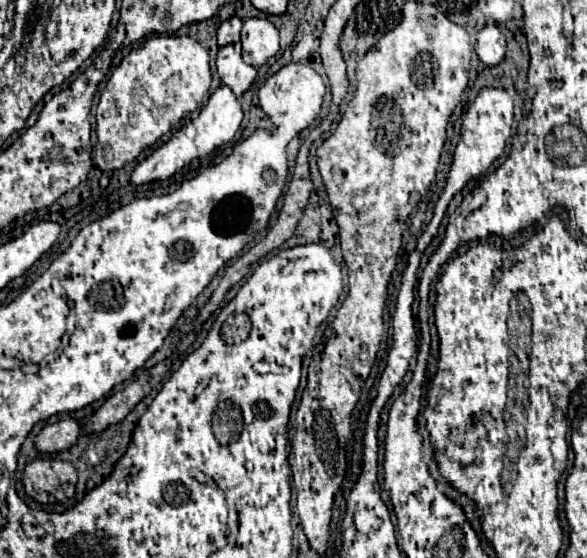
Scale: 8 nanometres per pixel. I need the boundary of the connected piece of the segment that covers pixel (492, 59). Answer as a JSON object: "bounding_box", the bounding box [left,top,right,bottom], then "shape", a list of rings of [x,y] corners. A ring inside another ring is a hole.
{"bounding_box":[476,25,506,65],"shape":[[[486,25],[476,37],[476,53],[484,65],[498,65],[506,53],[506,37],[496,25]]]}

